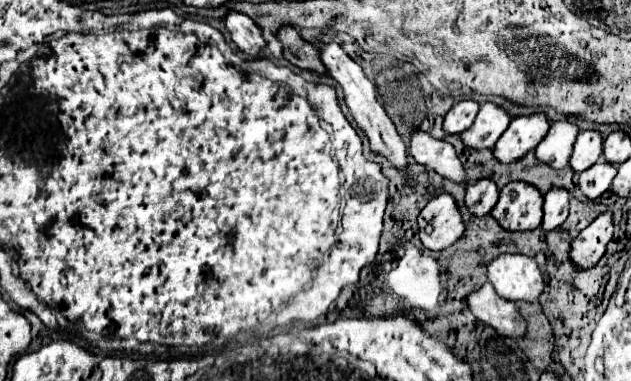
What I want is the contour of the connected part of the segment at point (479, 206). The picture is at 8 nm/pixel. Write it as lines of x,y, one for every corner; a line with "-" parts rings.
480,178
466,188
466,206
474,216
488,214
498,202
498,188
492,178

